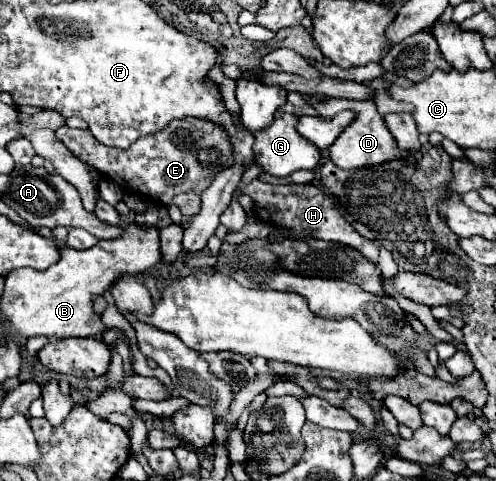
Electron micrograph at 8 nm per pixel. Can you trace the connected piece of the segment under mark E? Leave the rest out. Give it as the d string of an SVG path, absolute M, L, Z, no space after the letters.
M192 117L172 121L162 131L138 139L128 149L106 147L90 131L70 129L66 125L56 131L56 137L80 161L98 169L122 189L148 195L154 201L174 201L184 217L192 217L200 211L200 195L212 183L214 175L234 165L228 133L210 121Z

